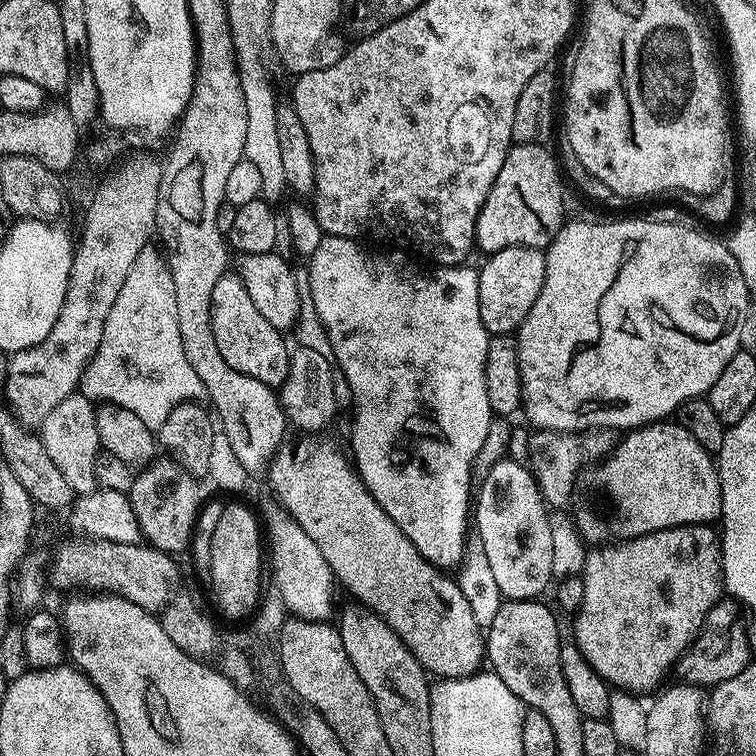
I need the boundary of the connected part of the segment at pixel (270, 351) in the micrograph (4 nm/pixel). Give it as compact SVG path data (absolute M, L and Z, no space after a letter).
M225 274L218 278L210 298L210 322L218 351L227 367L271 386L284 383L288 373L289 345L284 345L282 332L262 318L239 275Z

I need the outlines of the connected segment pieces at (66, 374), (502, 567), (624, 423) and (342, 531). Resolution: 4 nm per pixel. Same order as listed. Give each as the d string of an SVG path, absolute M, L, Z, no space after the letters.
M68 270L68 289L64 295L64 304L60 307L58 318L46 334L44 341L38 346L28 348L25 352L11 353L7 361L7 380L2 395L8 399L12 412L16 415L15 423L28 430L39 429L46 414L80 387L80 377L84 367L92 361L98 342L102 338L102 330L106 324L106 314L110 314L110 306L114 306L114 298L118 298L118 290L122 290L122 282L126 282L124 272L73 272Z
M501 458L487 472L474 498L474 532L480 535L479 551L484 552L486 562L490 562L490 570L494 573L494 582L498 582L501 597L509 600L535 600L548 583L553 583L552 572L556 568L557 537L552 536L552 524L548 521L550 509L544 503L540 487L531 471L521 461Z
M571 220L561 227L556 239L548 245L544 258L544 285L530 314L526 314L514 333L522 386L522 416L533 424L533 429L542 432L585 432L587 428L631 430L667 421L676 408L682 406L682 402L707 397L730 358L742 348L740 339L744 336L744 319L748 316L750 289L727 243L723 239L715 240L696 228L687 228L684 224L667 224L664 220L616 220L613 224Z
M304 438L297 448L281 447L271 459L266 469L268 484L272 487L271 495L279 500L294 522L306 530L306 535L316 543L318 550L322 550L322 558L326 558L335 574L337 585L343 591L345 588L353 601L381 616L411 650L425 673L446 680L475 676L486 660L486 636L478 622L474 622L474 610L470 610L470 602L462 594L459 583L455 579L450 580L446 577L449 575L418 554L414 542L410 542L410 538L398 530L390 514L378 506L346 456L344 458L338 449L328 444L311 444L308 440L311 439Z

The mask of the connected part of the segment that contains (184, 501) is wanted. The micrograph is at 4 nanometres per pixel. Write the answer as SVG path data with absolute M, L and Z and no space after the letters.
M172 472L166 473L164 477L137 475L130 493L132 513L136 515L136 525L140 527L141 537L158 551L169 554L177 554L183 548L185 551L191 545L196 513L202 507L199 494L188 493L184 489L189 477L179 475L175 476Z

